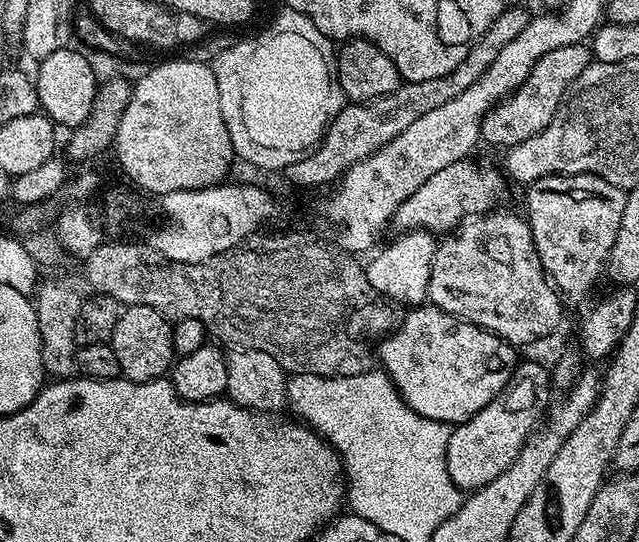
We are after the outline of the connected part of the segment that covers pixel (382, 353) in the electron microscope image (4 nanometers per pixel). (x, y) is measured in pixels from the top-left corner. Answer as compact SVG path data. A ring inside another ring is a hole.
M423 303L411 308L402 325L381 339L376 357L382 360L381 368L410 409L453 427L479 413L510 384L520 361L514 349L503 337Z

